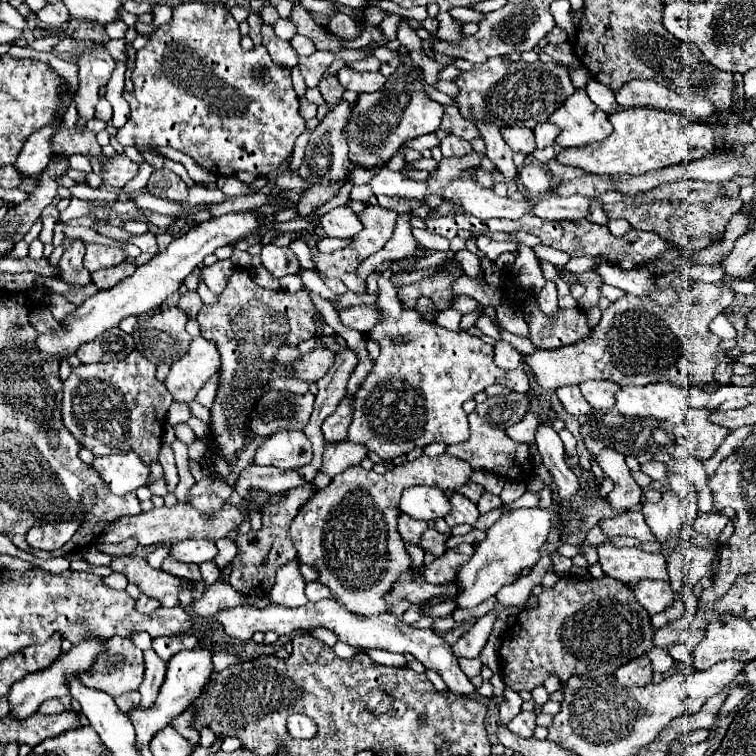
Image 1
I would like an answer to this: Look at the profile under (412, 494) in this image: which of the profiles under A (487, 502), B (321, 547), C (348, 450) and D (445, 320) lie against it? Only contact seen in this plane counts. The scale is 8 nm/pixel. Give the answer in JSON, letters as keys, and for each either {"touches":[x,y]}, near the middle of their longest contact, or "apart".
{"A":"apart","B":{"touches":[417,485]},"C":"apart","D":"apart"}

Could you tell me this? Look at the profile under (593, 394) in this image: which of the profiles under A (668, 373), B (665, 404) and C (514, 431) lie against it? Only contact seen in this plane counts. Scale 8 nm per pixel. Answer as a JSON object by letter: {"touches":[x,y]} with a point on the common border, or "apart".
{"A":{"touches":[601,379]},"B":{"touches":[615,397]},"C":"apart"}

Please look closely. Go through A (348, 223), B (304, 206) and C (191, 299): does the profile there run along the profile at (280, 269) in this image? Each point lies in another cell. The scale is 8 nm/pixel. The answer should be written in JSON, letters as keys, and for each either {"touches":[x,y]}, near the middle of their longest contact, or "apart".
{"A":"apart","B":"apart","C":"apart"}

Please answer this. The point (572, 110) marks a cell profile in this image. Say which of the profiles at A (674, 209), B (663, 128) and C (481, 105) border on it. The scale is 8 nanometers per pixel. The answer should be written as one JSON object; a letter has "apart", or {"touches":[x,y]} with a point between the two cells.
{"A":"apart","B":{"touches":[592,143]},"C":{"touches":[560,106]}}

